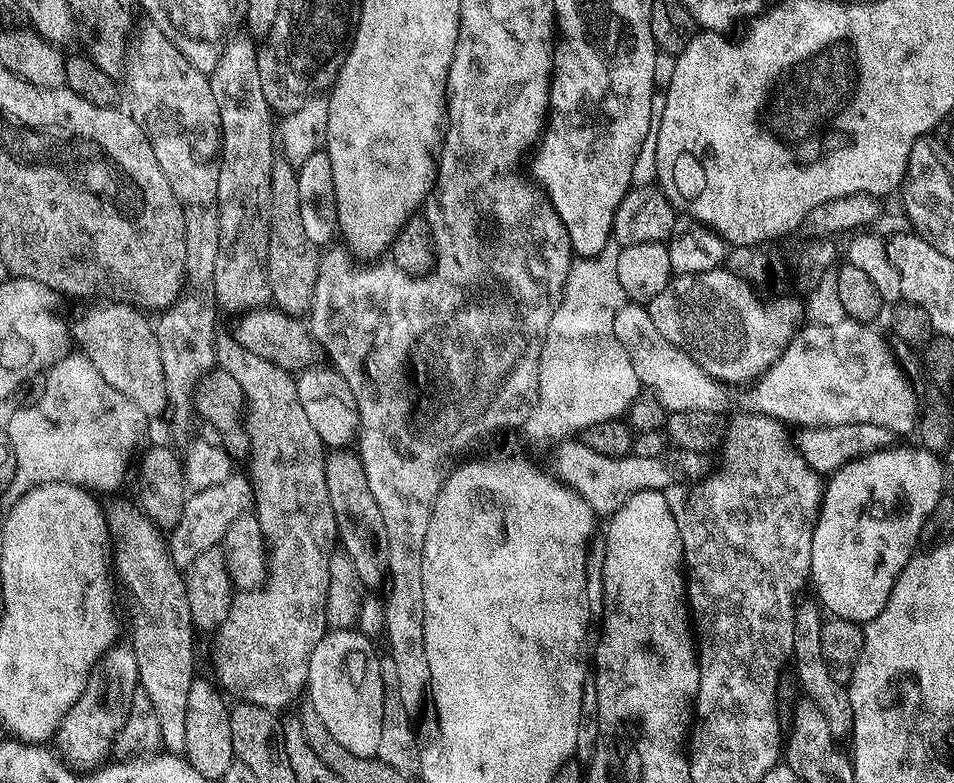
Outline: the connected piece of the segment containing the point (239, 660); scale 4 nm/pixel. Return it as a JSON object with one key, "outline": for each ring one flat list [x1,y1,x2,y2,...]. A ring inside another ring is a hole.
{"outline":[[224,334,216,337,216,363,226,374,230,374,238,381,238,386,242,386,244,395,244,407,246,409,246,431,248,433,248,451,250,459,247,461,247,475,252,482,254,493,254,515,258,526,264,535,264,543,268,553,268,574,261,587,251,590,240,590,233,595,232,605,228,611,227,620,220,623,218,635,220,641,216,644,216,676,219,687,225,693,236,695,237,701,245,704,257,704,263,708,281,710,287,706,291,700,296,700,308,687,308,671,310,670,310,654,314,654,314,646,322,642,324,633,329,631,326,620,326,600,327,591,330,589,330,560,333,553,338,548,338,537,336,535,336,519,334,518,334,506,330,506,330,490,326,490,326,470,324,469,324,458,326,449,322,438,314,431,314,426,310,426,310,421,306,419,306,413,302,410,302,402,298,402,298,390,296,389,296,376,289,369,280,368,274,362,266,358,259,357,250,350,246,349,236,340,235,335]]}

